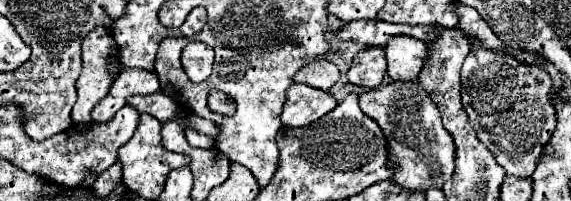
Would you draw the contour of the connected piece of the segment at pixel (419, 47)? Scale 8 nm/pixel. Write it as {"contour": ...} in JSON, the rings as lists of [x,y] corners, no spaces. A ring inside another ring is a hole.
{"contour":[[[394,35],[384,47],[388,61],[388,75],[394,81],[414,81],[424,65],[426,43],[408,35]]]}

